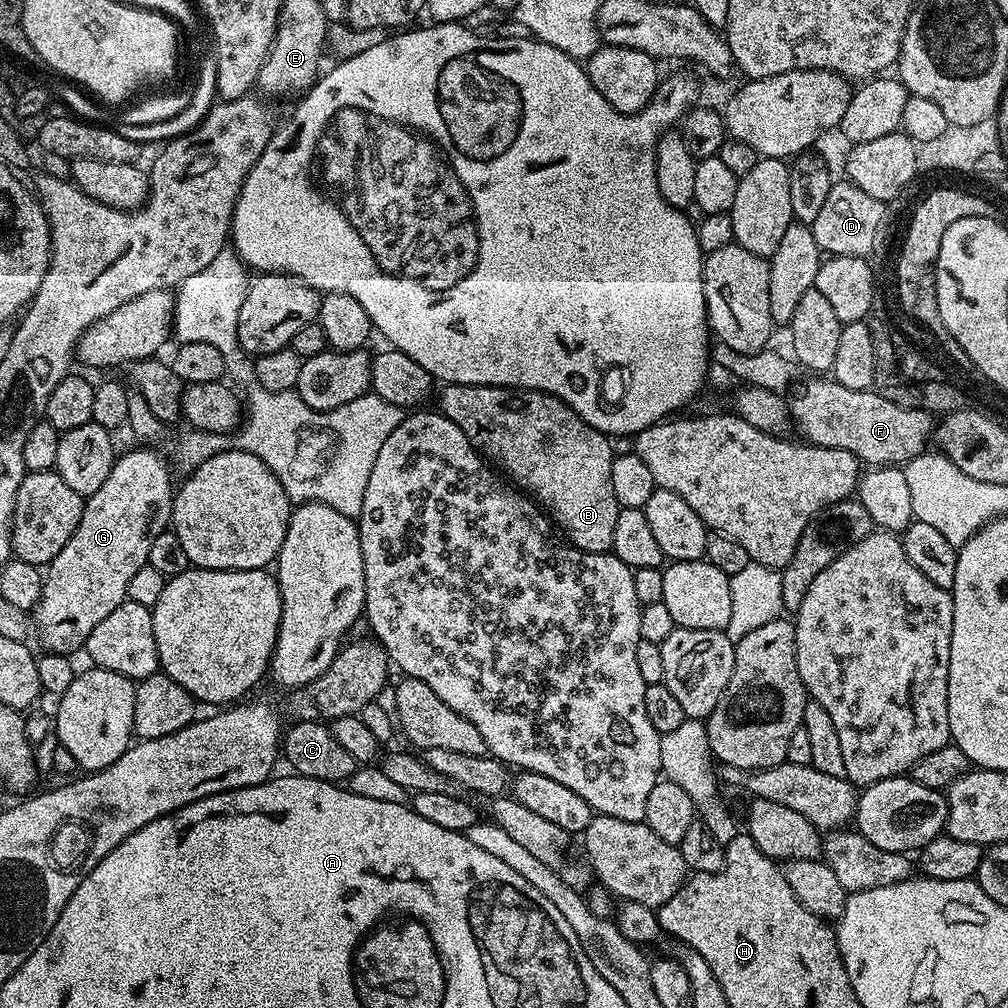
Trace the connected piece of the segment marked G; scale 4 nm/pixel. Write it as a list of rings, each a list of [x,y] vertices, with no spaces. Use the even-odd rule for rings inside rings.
[[[148,448],[117,455],[110,478],[85,499],[82,518],[70,534],[70,542],[58,550],[43,573],[44,589],[34,609],[41,649],[61,654],[81,651],[90,630],[124,603],[130,578],[148,564],[150,545],[172,518],[173,473],[169,461],[164,460]]]

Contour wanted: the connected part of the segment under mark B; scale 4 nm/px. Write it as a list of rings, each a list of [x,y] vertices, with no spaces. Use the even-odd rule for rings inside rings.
[[[444,384],[441,389],[438,411],[446,418],[450,418],[450,422],[454,422],[454,426],[458,426],[458,430],[462,430],[462,434],[466,434],[470,446],[474,446],[493,469],[499,470],[517,489],[523,490],[533,501],[538,502],[539,507],[547,513],[553,525],[566,537],[567,543],[571,544],[573,548],[581,548],[584,552],[612,551],[614,522],[618,522],[618,514],[621,507],[620,503],[614,498],[614,486],[610,486],[610,466],[612,465],[614,449],[612,449],[613,441],[605,433],[599,432],[597,428],[587,424],[566,402],[562,402],[556,396],[551,396],[538,390],[530,390],[529,388],[495,388],[489,384]]]

